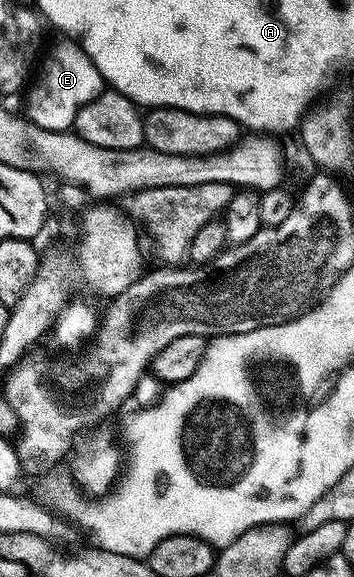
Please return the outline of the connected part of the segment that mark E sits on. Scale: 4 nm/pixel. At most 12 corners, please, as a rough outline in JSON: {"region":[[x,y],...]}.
{"region":[[73,39],[32,78],[24,116],[47,131],[73,120],[106,88]]}

